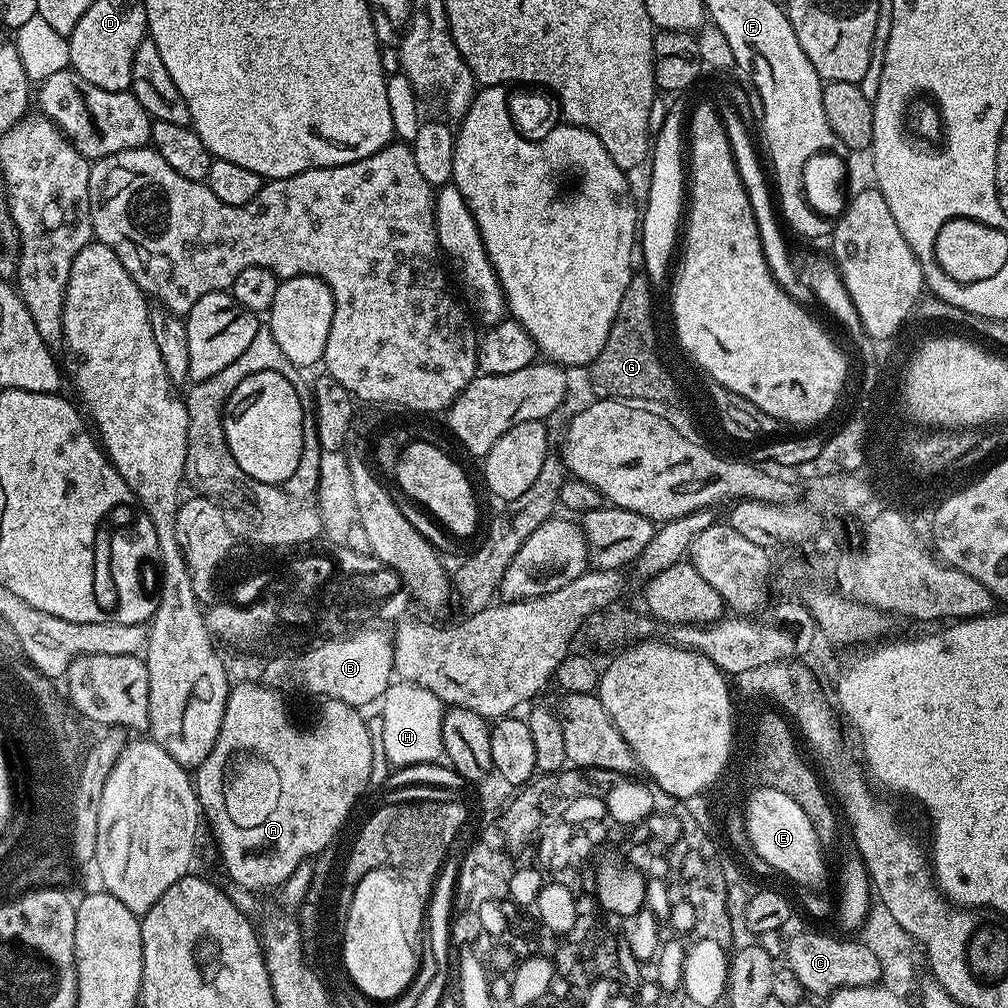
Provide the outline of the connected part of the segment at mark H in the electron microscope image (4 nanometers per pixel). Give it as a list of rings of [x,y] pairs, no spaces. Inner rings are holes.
[[[393,682],[384,691],[379,708],[378,748],[394,767],[412,770],[418,764],[436,764],[444,756],[442,722],[446,705],[430,694],[430,690],[417,684]]]

